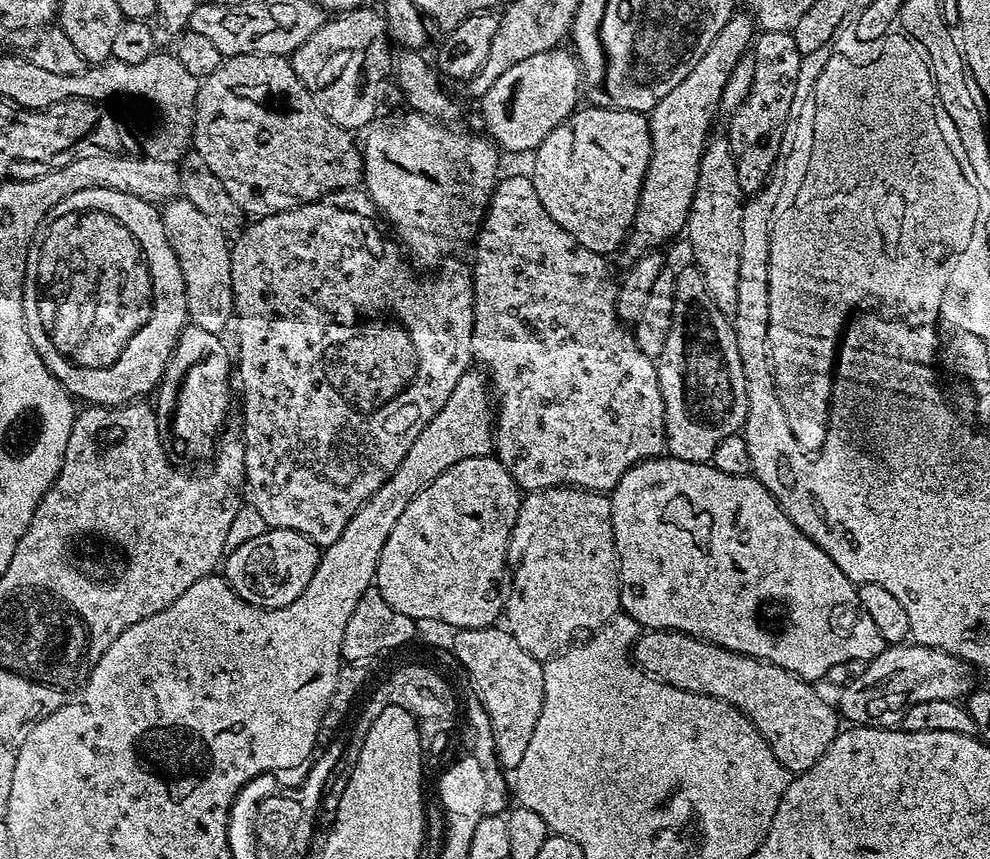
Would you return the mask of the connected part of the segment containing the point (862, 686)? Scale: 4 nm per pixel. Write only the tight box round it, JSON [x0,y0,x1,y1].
[838,642,974,728]

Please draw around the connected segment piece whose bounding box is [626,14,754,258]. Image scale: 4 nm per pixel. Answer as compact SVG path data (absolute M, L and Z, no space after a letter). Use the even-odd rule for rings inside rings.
M743 15L731 16L726 26L718 30L708 49L697 55L690 74L686 74L686 78L682 78L682 82L678 82L678 86L674 86L674 90L670 90L670 94L666 94L666 98L662 98L648 116L652 153L626 241L629 257L643 256L649 250L659 249L664 246L660 244L685 231L698 182L700 158L710 135L708 127L712 124L712 112L714 116L720 107L722 86L726 86L726 78L730 78L730 70L734 70L734 62L749 51L754 40L754 21L751 15Z

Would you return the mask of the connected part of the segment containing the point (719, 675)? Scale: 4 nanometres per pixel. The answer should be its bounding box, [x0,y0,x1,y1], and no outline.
[630,628,841,774]

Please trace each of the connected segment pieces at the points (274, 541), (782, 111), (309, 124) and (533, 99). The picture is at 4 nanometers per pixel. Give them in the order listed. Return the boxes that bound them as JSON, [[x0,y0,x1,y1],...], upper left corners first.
[[222,528,321,608],[726,31,802,194],[191,54,364,218],[479,46,582,153]]

